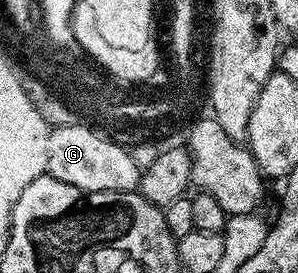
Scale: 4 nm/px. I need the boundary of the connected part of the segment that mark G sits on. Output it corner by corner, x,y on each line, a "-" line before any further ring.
91,129
55,130
47,139
45,166
48,174
80,191
136,192
141,182
141,170
135,165
128,146
120,147
115,138

